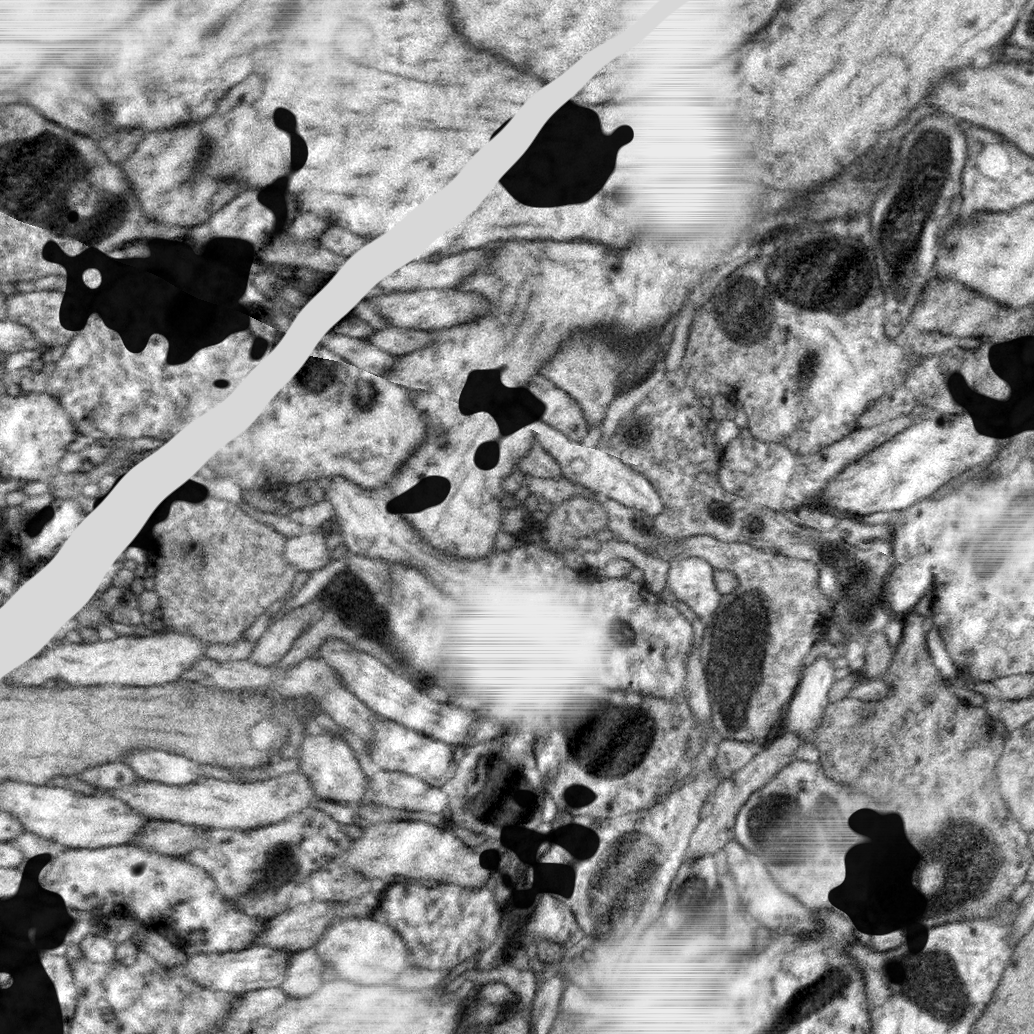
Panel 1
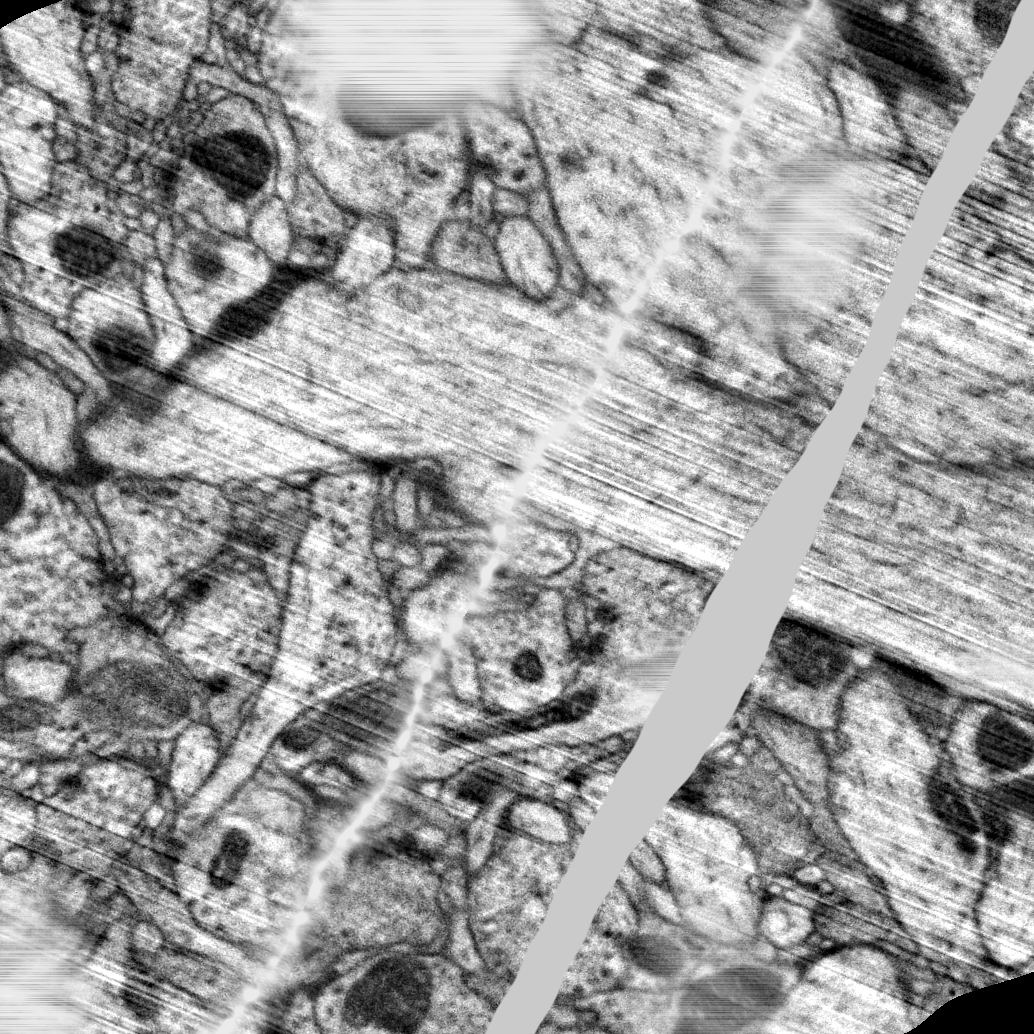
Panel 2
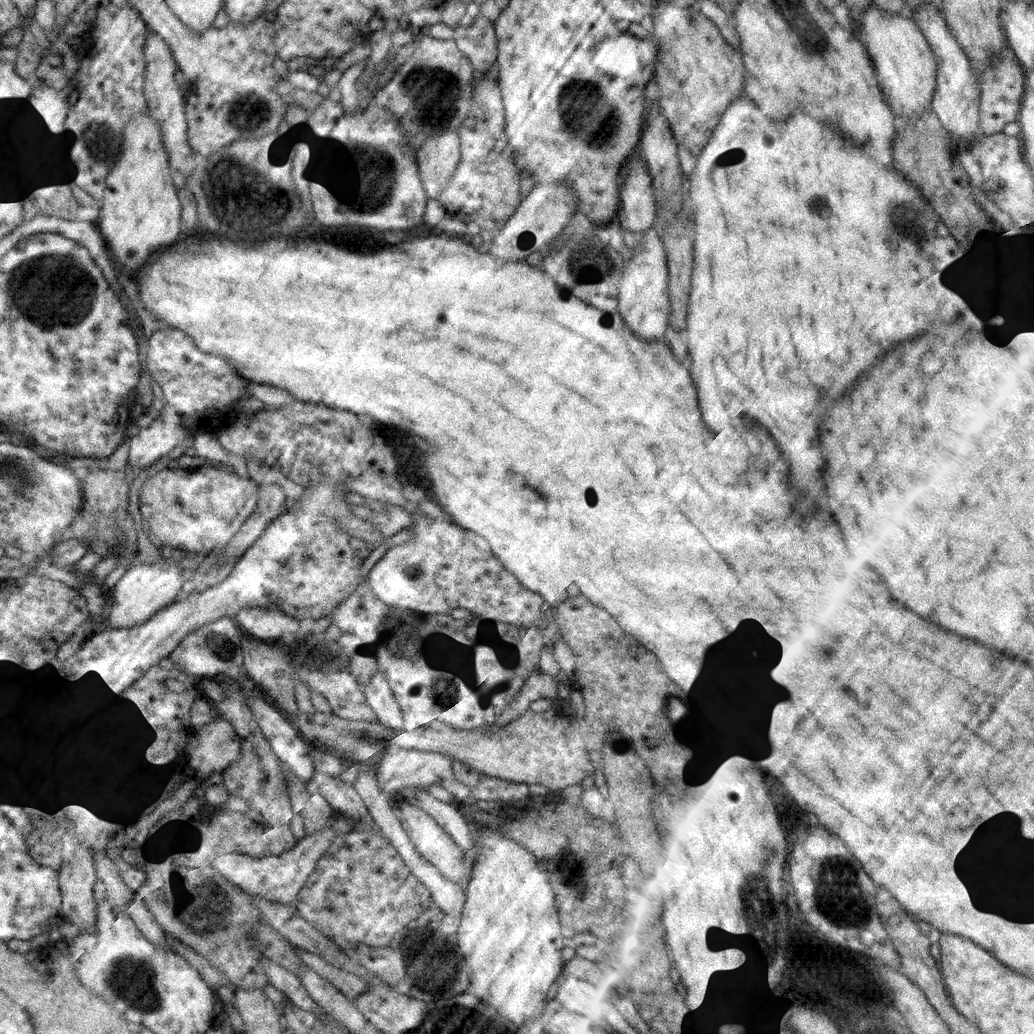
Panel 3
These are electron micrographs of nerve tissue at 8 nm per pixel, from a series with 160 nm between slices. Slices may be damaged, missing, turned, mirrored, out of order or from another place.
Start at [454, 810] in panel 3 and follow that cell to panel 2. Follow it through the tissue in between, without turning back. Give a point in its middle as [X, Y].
[641, 856]

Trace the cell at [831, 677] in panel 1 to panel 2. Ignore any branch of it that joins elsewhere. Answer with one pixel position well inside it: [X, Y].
[669, 626]

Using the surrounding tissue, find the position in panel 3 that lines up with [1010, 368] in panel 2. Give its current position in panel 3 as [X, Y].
[1026, 583]

